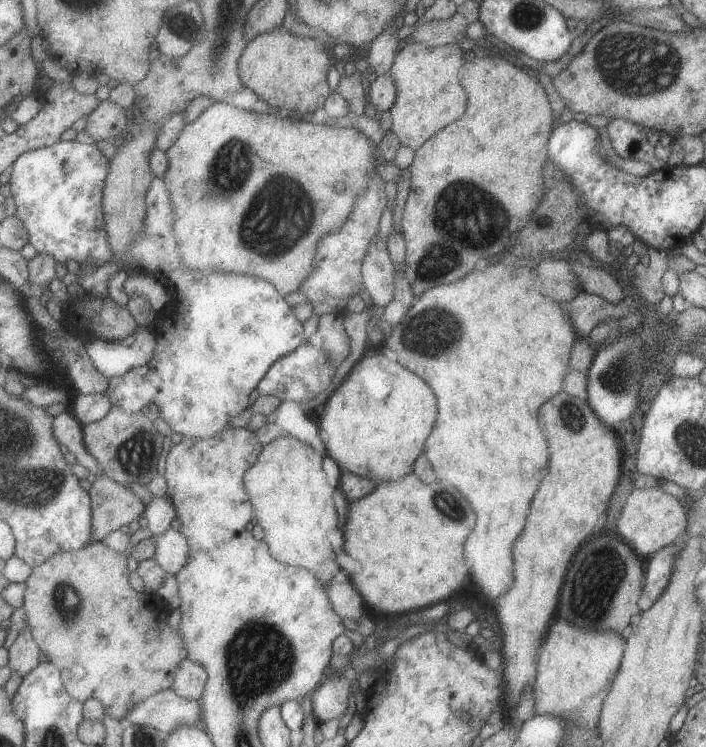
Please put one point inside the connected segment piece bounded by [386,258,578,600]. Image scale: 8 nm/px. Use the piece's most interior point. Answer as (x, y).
(495, 348)

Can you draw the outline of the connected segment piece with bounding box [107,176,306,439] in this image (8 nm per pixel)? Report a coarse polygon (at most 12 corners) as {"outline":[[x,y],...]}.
{"outline":[[156,176],[129,255],[169,290],[154,360],[111,379],[211,439],[306,340],[269,280],[196,275]]}

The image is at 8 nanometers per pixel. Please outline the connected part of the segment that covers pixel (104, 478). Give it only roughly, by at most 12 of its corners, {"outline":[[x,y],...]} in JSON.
{"outline":[[106,474],[93,479],[92,543],[138,520],[146,504]]}

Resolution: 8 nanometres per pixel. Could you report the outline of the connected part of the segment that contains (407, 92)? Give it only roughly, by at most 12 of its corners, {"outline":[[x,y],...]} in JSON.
{"outline":[[408,40],[393,132],[414,150],[466,112],[466,51]]}

